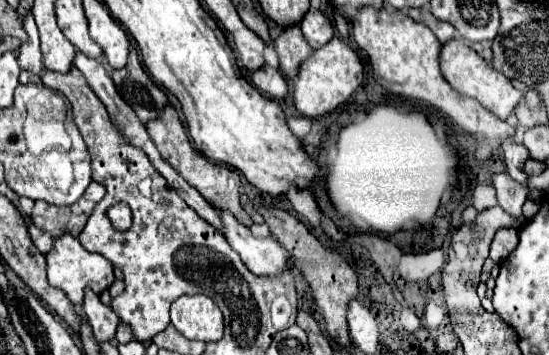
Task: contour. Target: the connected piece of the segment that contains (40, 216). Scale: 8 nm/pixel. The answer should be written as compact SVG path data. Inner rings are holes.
M93 181L75 205L55 207L45 201L35 201L31 219L39 229L51 233L53 237L59 237L63 233L71 233L77 237L83 231L85 221L91 215L93 207L99 203L99 199L103 199L103 195L105 187Z

